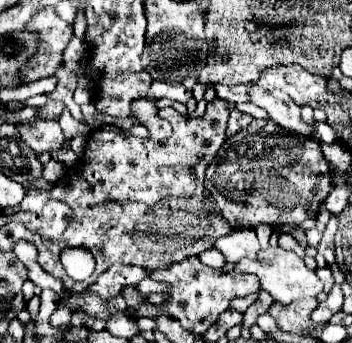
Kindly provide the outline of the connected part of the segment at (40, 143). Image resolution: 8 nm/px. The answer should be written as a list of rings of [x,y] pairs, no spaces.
[[[33,119],[33,121],[19,121],[17,131],[25,145],[29,145],[35,153],[49,153],[59,151],[63,145],[63,129],[53,119]]]

